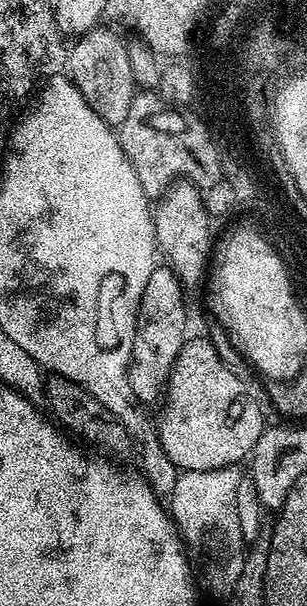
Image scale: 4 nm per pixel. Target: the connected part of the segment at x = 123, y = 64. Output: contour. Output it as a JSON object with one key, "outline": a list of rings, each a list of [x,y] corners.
{"outline":[[[96,27],[83,34],[69,49],[69,73],[75,86],[81,91],[85,103],[101,115],[105,124],[117,127],[129,115],[129,103],[133,103],[137,86],[129,67],[128,42],[122,41],[111,29]]]}

